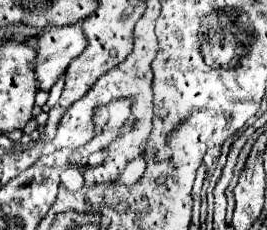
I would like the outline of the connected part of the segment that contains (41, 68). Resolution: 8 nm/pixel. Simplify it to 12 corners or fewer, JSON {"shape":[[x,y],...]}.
{"shape":[[81,23],[43,31],[35,75],[49,91],[67,63],[87,47]]}

